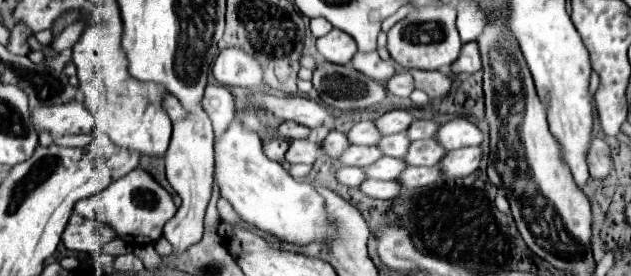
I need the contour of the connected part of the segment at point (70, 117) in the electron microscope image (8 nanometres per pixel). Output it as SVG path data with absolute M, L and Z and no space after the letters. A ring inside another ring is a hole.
M73 99L63 105L37 107L33 111L37 131L49 131L53 137L89 133L93 129L93 115L81 99Z

